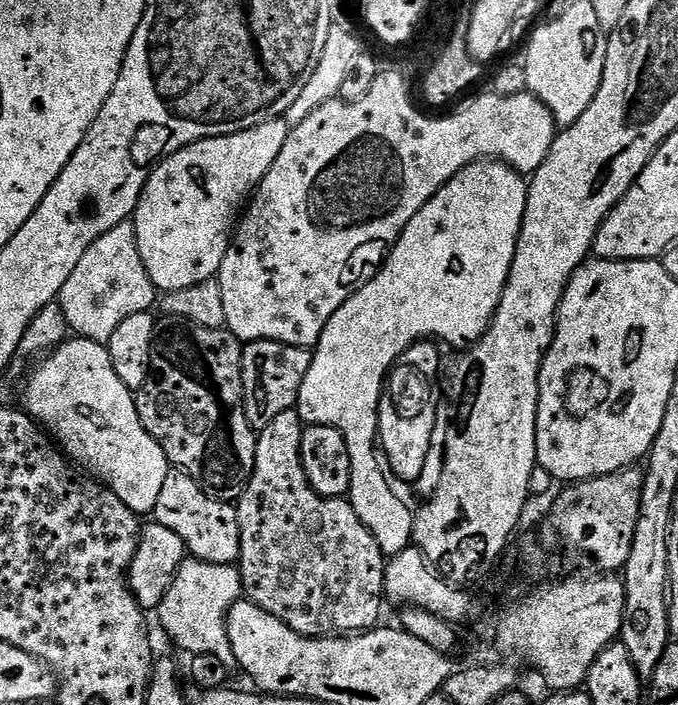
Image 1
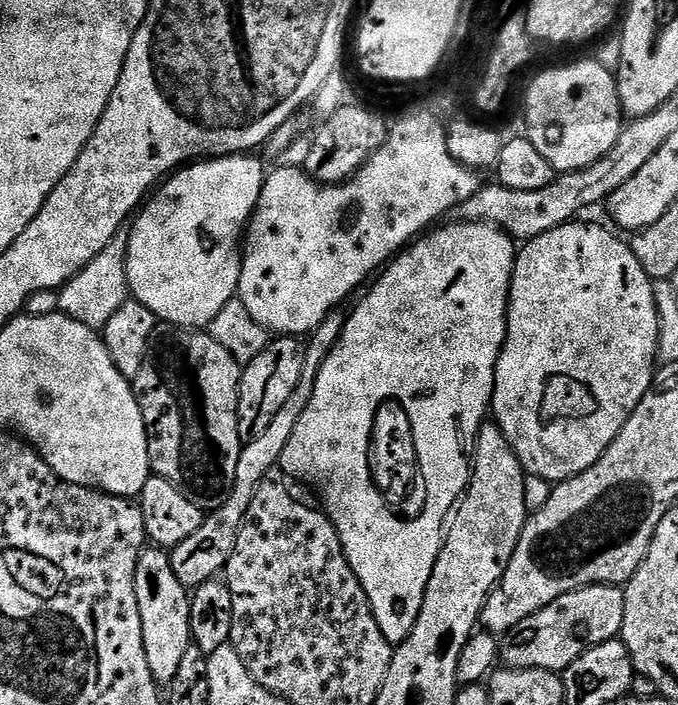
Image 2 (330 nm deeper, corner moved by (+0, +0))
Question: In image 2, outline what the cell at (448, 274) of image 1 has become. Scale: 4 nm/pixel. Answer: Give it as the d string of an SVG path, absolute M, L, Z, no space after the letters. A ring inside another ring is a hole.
M466 220L455 223L445 223L443 226L433 227L427 234L421 235L419 239L409 244L375 277L374 283L367 289L367 292L369 291L368 296L361 295L356 309L352 313L350 311L347 313L342 334L336 345L332 347L332 353L322 362L322 366L318 370L318 378L314 382L314 394L310 398L306 410L302 410L302 418L298 418L298 426L294 426L294 434L290 434L290 442L286 442L286 450L282 450L282 458L278 465L284 471L285 477L291 478L293 481L295 481L294 479L301 480L304 484L312 484L313 490L320 495L321 502L319 501L319 503L326 515L332 520L333 526L338 530L338 538L342 542L346 558L370 602L374 618L384 637L394 646L401 644L414 630L414 622L418 622L418 614L422 610L426 586L430 582L434 562L438 562L438 554L444 544L446 521L453 509L459 505L464 493L468 490L468 484L472 481L472 461L476 454L476 439L480 433L480 427L486 423L490 416L494 382L496 381L496 367L498 366L498 358L504 349L506 330L508 329L508 299L510 298L512 275L516 269L517 241L513 240L507 232L503 232L496 224L487 224L481 220ZM388 396L400 396L400 400L404 400L404 404L408 404L408 412L412 412L412 424L416 424L416 440L420 440L420 460L424 460L424 472L428 472L428 480L432 484L432 492L434 493L434 510L430 521L432 532L423 523L406 520L403 516L393 512L388 503L385 502L384 493L380 491L376 477L372 474L370 449L376 426L376 415L380 412L380 407L384 405Z

